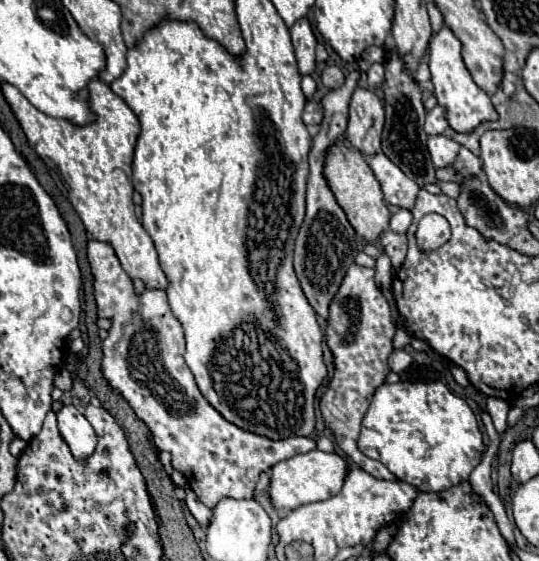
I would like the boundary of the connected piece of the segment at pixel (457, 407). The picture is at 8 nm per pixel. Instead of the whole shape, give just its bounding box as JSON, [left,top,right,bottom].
[358,381,484,493]

